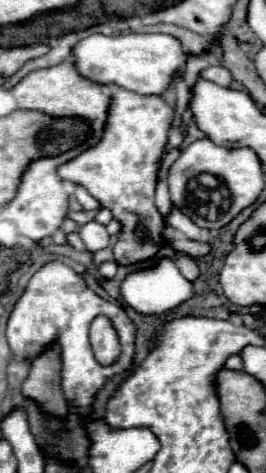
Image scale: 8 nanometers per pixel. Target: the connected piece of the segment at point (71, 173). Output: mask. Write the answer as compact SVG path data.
M110 84L112 104L106 120L106 132L100 144L86 150L78 158L58 168L58 176L84 186L100 206L112 210L122 230L116 242L118 264L132 266L152 260L168 242L162 232L166 218L154 204L156 178L162 156L168 144L168 130L172 128L174 110L160 96L140 96L130 90Z

